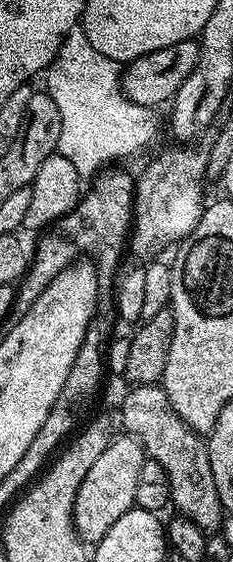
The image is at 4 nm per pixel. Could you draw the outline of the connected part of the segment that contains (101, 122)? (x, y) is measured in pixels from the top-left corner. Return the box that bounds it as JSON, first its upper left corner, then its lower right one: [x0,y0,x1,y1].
[43,27,157,179]

